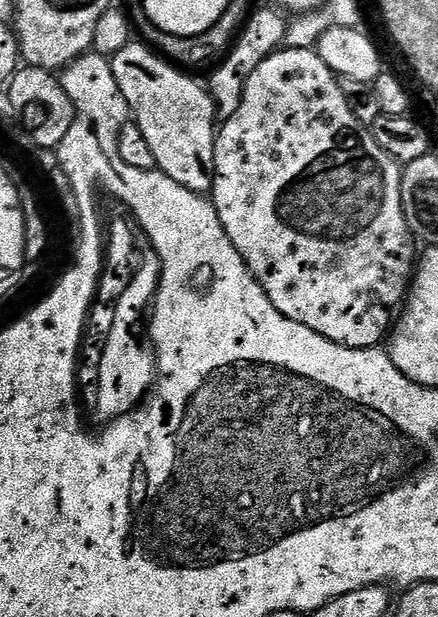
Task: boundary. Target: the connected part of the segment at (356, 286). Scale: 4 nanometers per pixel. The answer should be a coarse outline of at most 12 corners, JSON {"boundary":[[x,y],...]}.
{"boundary":[[315,50],[250,74],[210,203],[281,314],[377,347],[401,165]]}

